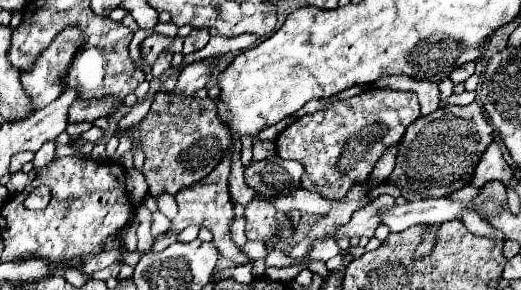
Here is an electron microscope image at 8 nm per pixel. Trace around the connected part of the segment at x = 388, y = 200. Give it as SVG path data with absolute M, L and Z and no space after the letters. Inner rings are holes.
M381 195L375 201L369 203L369 207L363 207L363 211L357 211L347 223L347 227L341 227L335 233L335 239L339 237L373 237L375 229L381 225L381 213L395 207L395 199L391 195Z

